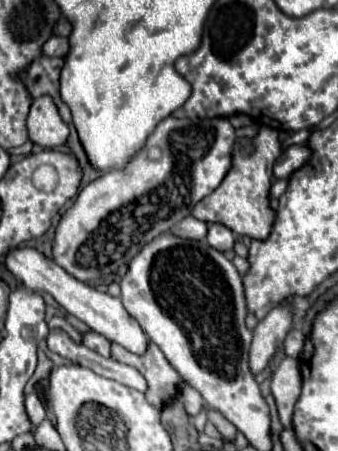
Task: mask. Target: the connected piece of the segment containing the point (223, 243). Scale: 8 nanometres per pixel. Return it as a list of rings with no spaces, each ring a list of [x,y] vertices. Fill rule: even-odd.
[[[210,225],[208,227],[208,243],[214,247],[214,249],[218,249],[218,251],[222,251],[222,253],[226,253],[226,251],[232,251],[234,249],[234,233],[228,229],[228,227],[224,227],[224,225]]]

